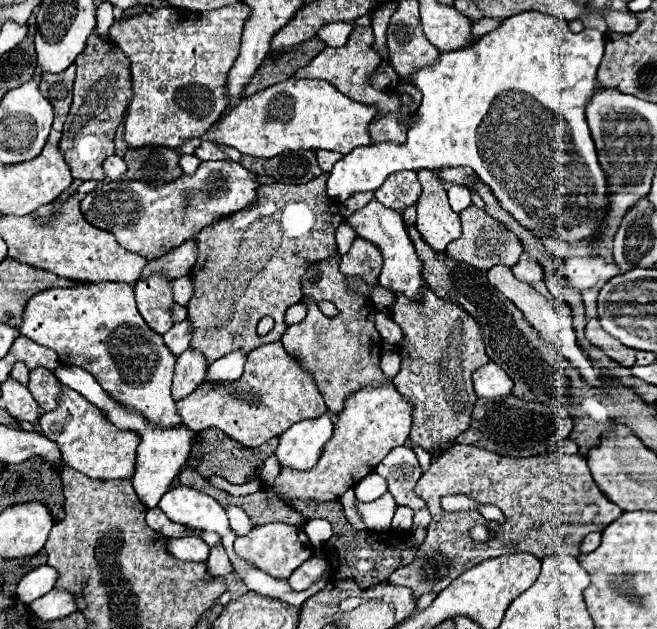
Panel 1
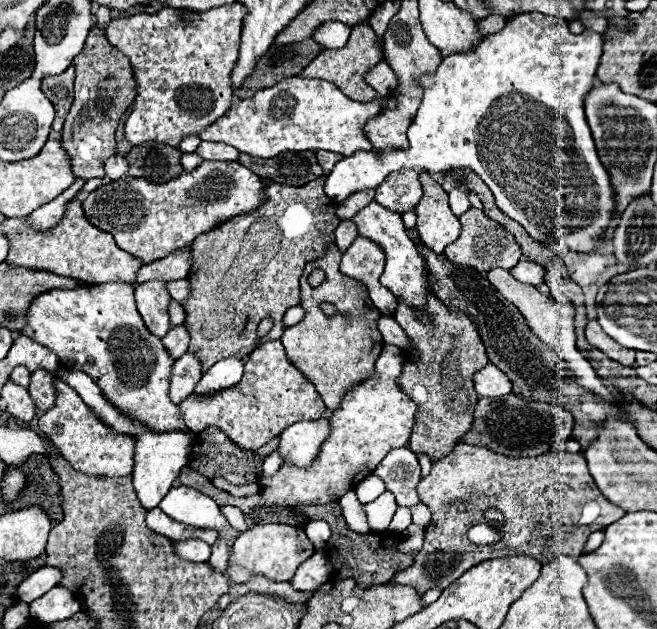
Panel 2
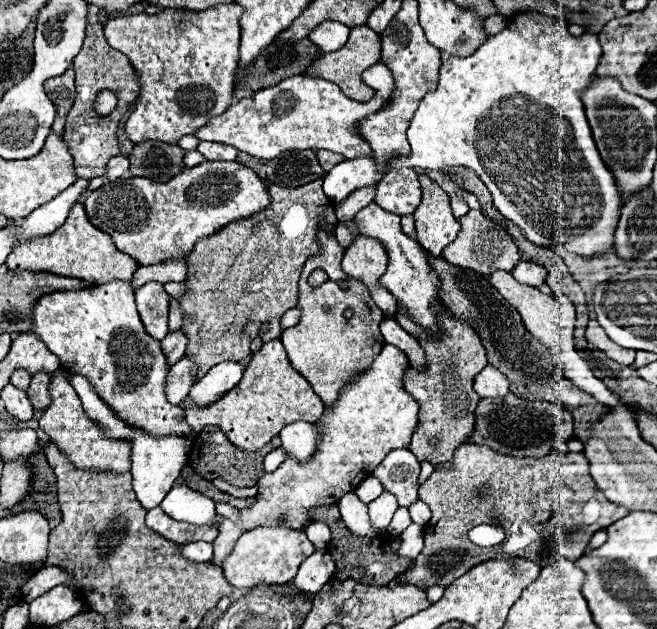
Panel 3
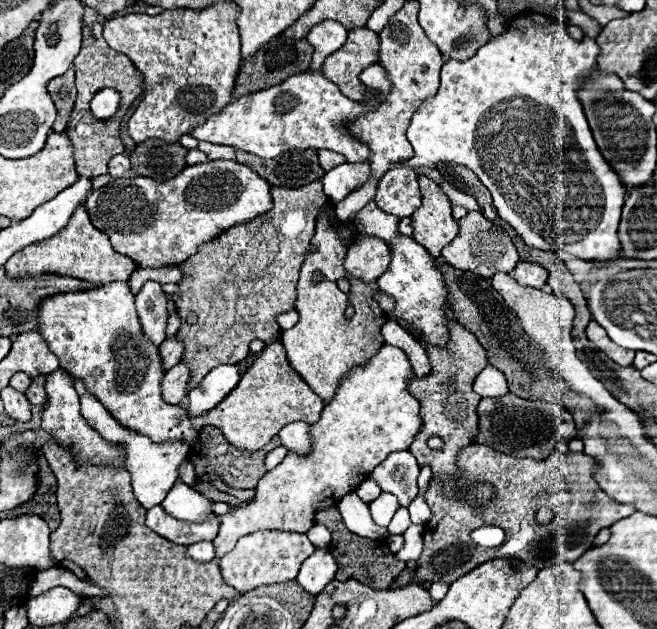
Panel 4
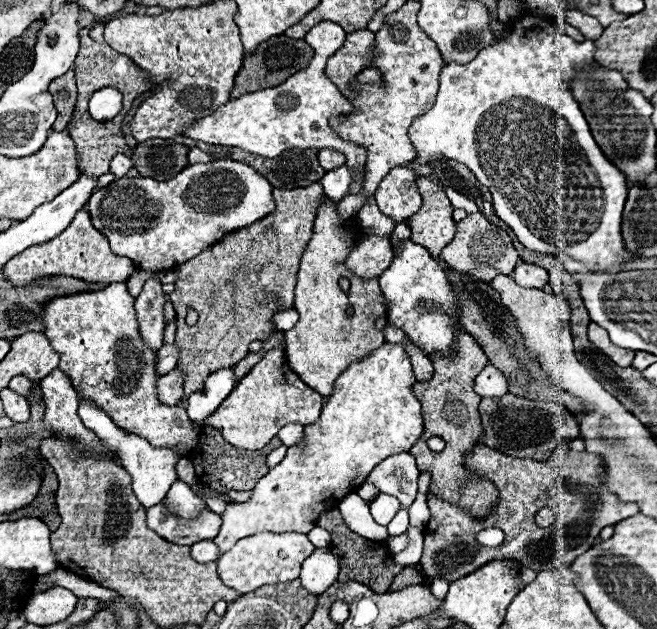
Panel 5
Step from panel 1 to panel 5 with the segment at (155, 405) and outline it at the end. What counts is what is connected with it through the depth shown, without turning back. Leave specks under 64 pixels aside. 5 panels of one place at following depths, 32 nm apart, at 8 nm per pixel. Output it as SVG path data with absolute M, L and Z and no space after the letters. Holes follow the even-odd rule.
M112 282L108 288L104 288L104 290L98 290L98 292L84 292L84 294L70 294L70 296L60 296L60 298L54 298L54 300L50 300L48 304L46 304L46 308L44 308L44 324L46 324L46 336L48 336L48 340L50 340L50 344L52 344L52 348L60 354L60 370L70 378L70 382L72 382L72 386L74 386L74 390L78 392L78 398L82 400L88 400L88 402L94 402L100 410L104 410L110 418L112 418L112 422L118 426L118 428L122 428L122 430L126 430L128 434L136 434L136 436L142 436L142 438L146 438L154 448L176 448L176 450L180 450L180 452L188 452L194 444L196 444L196 438L198 438L198 434L192 430L192 424L190 424L190 420L188 420L188 416L186 416L186 410L184 408L180 408L180 406L162 406L162 404L158 404L158 398L156 398L156 380L158 380L158 376L156 376L156 360L154 360L154 350L148 350L148 346L144 346L144 342L142 342L142 338L140 338L140 334L138 334L138 324L136 324L136 314L134 314L134 298L128 294L128 290L126 290L126 284L124 282Z

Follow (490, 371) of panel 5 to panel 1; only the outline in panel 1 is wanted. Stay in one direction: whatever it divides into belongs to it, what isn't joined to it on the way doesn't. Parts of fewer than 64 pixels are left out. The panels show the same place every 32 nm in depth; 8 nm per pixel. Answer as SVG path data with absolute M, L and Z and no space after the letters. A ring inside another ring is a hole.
M488 362L486 366L478 368L472 374L474 380L474 390L478 394L478 398L500 398L500 396L508 396L512 392L512 380L508 378L508 374L496 366L494 362Z

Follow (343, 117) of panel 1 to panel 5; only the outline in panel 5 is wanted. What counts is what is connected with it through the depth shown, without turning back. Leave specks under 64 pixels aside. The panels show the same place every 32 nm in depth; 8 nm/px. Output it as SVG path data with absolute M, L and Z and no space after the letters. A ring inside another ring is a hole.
M334 22L316 24L306 34L306 42L316 50L306 70L296 72L276 88L266 88L228 100L208 118L200 118L194 124L190 124L182 132L182 136L214 146L236 146L246 152L260 154L264 158L276 158L280 152L292 148L334 148L346 156L348 168L362 172L360 168L364 168L366 164L366 150L340 140L328 126L330 116L348 114L352 110L352 104L340 94L340 90L330 82L330 78L324 72L326 60L342 46L346 35Z

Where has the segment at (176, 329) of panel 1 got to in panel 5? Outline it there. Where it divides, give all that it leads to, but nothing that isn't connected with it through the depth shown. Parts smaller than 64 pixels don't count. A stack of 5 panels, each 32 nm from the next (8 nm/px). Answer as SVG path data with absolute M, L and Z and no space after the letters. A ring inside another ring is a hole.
M174 344L162 346L162 348L156 352L156 374L158 374L158 376L168 374L168 372L176 366L176 358L178 358L178 350L176 350Z

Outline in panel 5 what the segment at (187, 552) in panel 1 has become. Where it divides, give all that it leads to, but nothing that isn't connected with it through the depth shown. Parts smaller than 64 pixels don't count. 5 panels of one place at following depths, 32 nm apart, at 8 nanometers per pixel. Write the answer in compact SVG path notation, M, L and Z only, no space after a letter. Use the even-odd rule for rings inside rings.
M204 540L204 542L196 542L190 546L190 554L196 562L200 564L208 564L208 562L216 562L220 558L220 550L212 540Z

